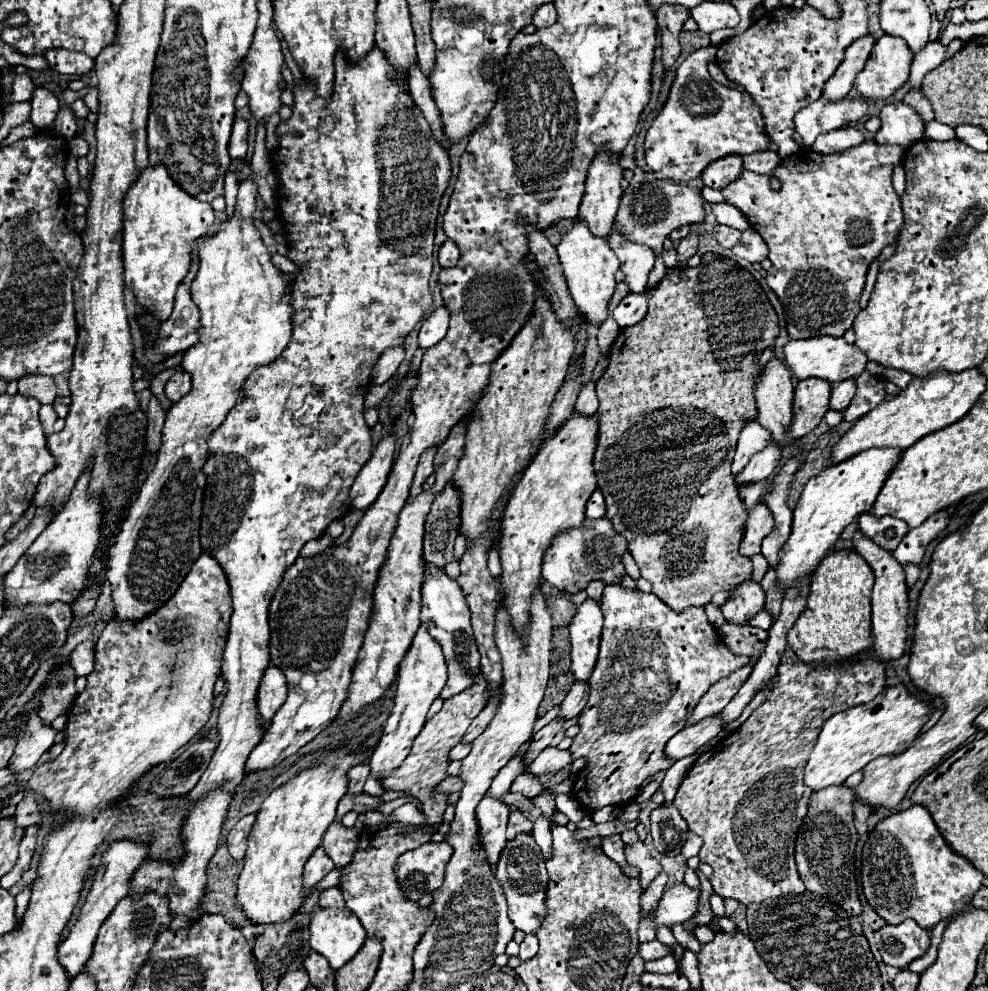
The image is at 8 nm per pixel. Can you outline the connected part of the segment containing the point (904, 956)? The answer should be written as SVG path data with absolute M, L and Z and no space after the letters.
M906 920L898 926L888 924L876 930L874 938L882 960L900 970L904 970L912 960L920 958L930 946L930 932L920 928L914 920Z

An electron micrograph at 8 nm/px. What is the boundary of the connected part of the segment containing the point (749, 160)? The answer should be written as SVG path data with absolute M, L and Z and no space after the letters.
M758 152L758 154L744 156L744 168L756 174L772 172L778 162L780 162L780 156L776 152Z

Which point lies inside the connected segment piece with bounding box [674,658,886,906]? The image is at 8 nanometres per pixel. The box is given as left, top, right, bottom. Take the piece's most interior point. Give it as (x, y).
(746, 797)

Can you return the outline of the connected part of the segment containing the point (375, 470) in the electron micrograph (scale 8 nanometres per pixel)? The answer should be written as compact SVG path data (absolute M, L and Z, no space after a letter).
M384 436L372 458L368 460L368 464L360 470L360 474L356 476L356 482L350 490L350 498L352 498L352 508L356 510L366 510L382 492L388 472L394 464L394 450L396 450L396 436Z

